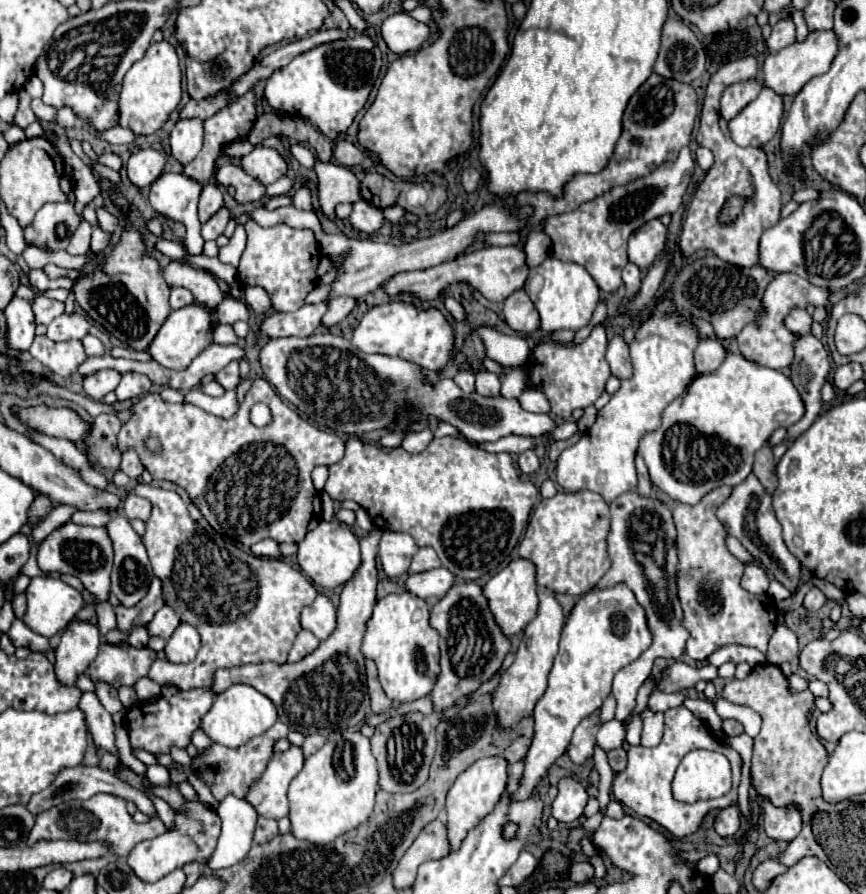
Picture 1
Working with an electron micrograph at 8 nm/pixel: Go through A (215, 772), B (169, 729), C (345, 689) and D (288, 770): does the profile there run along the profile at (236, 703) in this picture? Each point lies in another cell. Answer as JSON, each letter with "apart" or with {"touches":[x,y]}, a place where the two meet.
{"A":{"touches":[245,742]},"B":{"touches":[207,711]},"C":{"touches":[255,689]},"D":"apart"}

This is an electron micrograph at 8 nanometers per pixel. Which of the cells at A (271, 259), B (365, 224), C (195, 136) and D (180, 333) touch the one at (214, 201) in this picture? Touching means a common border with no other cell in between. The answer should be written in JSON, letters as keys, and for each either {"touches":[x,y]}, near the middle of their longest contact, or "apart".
{"A":"apart","B":"apart","C":"apart","D":"apart"}

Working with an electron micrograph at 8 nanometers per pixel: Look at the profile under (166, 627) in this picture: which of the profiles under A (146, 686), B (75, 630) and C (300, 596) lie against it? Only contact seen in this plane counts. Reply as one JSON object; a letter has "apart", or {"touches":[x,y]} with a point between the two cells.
{"A":"apart","B":"apart","C":{"touches":[174,611]}}

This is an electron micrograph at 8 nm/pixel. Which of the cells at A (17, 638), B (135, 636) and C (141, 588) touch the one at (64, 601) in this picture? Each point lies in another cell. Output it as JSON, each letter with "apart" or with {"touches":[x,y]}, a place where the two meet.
{"A":{"touches":[33,630]},"B":"apart","C":"apart"}

